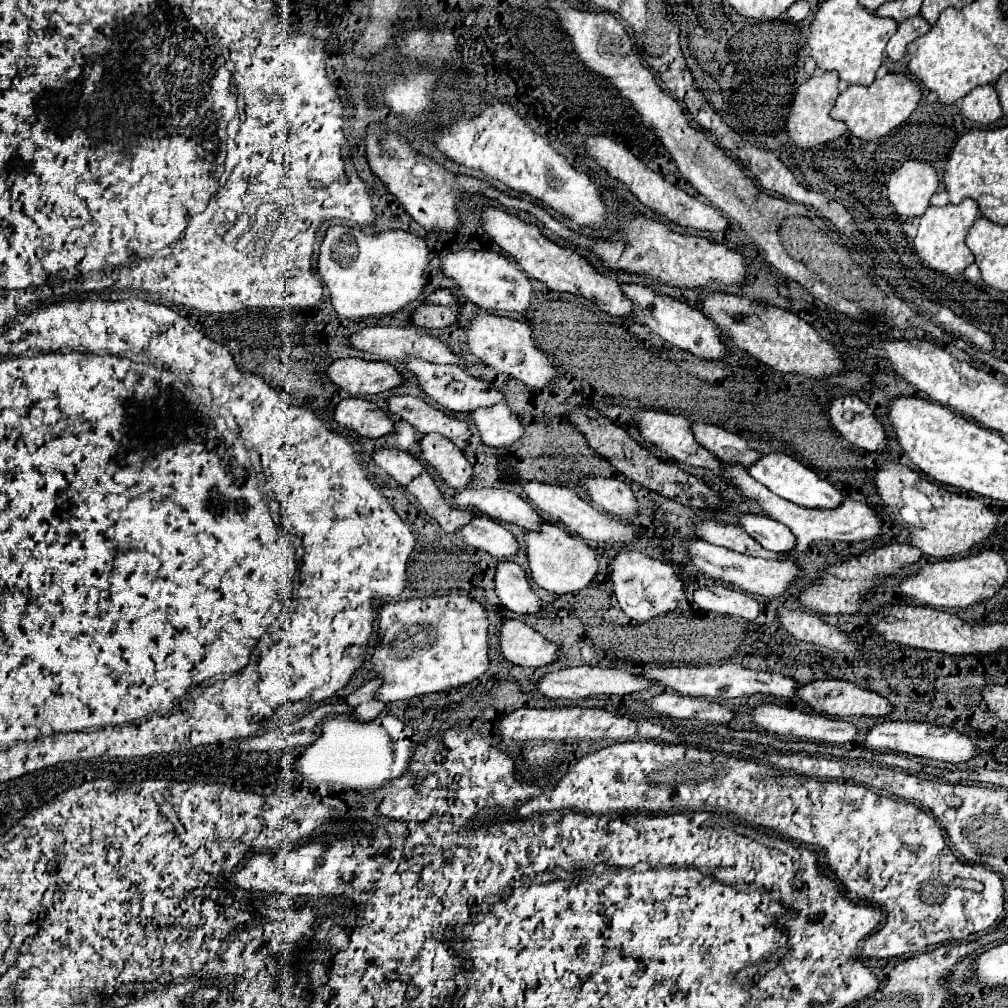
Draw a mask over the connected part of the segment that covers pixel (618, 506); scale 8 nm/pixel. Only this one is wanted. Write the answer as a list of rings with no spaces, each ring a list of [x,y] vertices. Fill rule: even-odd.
[[[584,478],[582,486],[594,504],[602,506],[602,510],[614,516],[634,520],[640,510],[630,486],[618,478]]]

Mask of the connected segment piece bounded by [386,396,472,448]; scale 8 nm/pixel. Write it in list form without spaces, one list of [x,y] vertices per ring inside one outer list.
[[[392,396],[386,404],[392,416],[398,416],[410,422],[420,432],[426,432],[426,434],[436,432],[436,434],[448,436],[456,444],[464,440],[464,448],[468,446],[468,438],[472,436],[472,432],[466,420],[448,416],[444,414],[444,410],[438,410],[436,406],[424,402],[422,398],[414,398],[414,396]]]

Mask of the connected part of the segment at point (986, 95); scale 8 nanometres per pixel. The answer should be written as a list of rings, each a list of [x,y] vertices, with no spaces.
[[[994,86],[992,88],[976,88],[976,92],[970,92],[968,96],[964,96],[960,112],[968,120],[978,122],[982,126],[988,126],[988,124],[996,122],[998,118],[1002,118],[1002,108],[1000,108]]]

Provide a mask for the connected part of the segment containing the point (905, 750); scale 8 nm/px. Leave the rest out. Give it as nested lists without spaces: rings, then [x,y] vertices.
[[[882,722],[876,724],[868,734],[866,734],[866,744],[872,748],[888,748],[896,754],[906,754],[906,756],[920,756],[920,758],[930,758],[930,760],[940,760],[940,762],[950,762],[950,764],[960,764],[968,762],[970,758],[978,756],[976,746],[972,740],[956,732],[954,728],[946,726],[936,726],[936,724],[920,724],[920,722]]]

